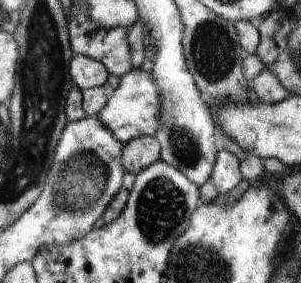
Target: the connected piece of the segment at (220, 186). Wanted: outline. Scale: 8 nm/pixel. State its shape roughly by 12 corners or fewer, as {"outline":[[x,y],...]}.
{"outline":[[217,152],[210,181],[219,194],[242,181],[240,160]]}

